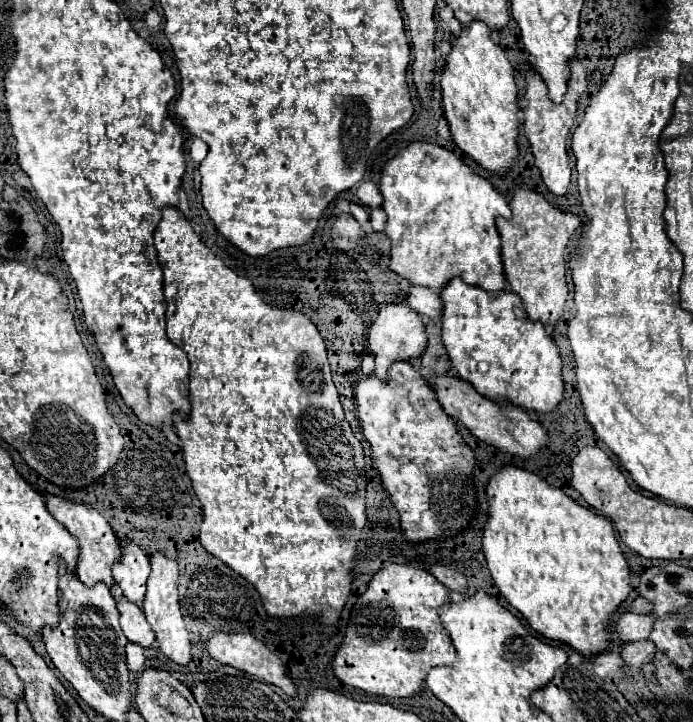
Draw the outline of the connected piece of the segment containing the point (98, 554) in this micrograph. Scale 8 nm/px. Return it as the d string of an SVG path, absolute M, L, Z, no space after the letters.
M44 494L44 500L46 500L48 512L80 542L80 554L78 554L78 566L76 566L78 578L86 586L92 586L96 582L104 582L104 584L112 586L114 580L112 580L110 568L114 562L118 562L120 544L118 544L118 538L112 532L110 524L90 504L80 504L80 502L74 502L74 500L68 500L64 496L56 496L56 494Z

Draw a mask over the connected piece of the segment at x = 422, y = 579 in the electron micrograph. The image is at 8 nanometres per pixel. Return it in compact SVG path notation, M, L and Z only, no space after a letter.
M392 564L378 570L352 608L342 644L332 658L334 674L370 694L390 698L418 694L432 666L456 662L450 634L438 616L438 608L448 600L448 588L422 568Z

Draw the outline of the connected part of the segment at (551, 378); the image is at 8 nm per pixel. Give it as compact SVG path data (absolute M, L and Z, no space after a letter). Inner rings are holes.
M452 278L440 290L440 300L444 306L442 342L460 378L468 380L482 396L490 396L492 400L510 400L512 404L534 412L550 412L556 408L556 404L564 398L564 382L560 376L562 360L542 322L534 322L528 318L518 294L502 290L498 296L492 296L484 288L468 286L462 278Z

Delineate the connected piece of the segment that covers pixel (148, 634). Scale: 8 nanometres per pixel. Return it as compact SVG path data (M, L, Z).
M120 596L118 598L118 610L120 610L120 624L122 624L122 632L130 642L142 644L144 648L152 648L154 646L154 632L142 612L142 608L134 602L130 602L128 598Z

